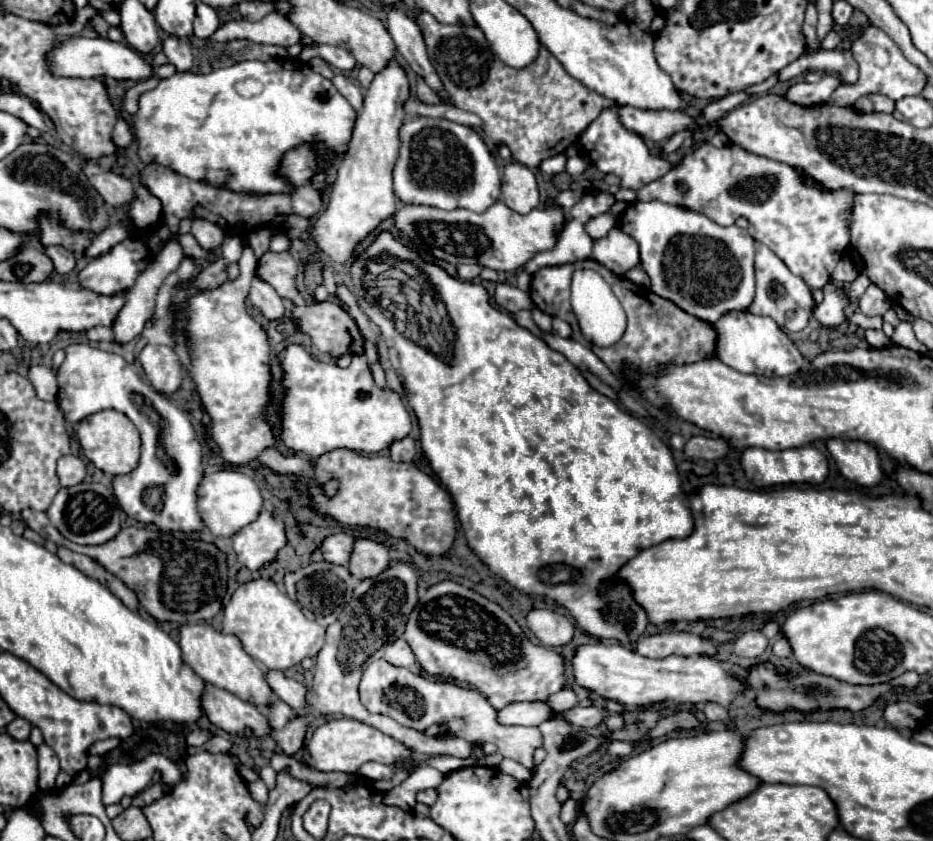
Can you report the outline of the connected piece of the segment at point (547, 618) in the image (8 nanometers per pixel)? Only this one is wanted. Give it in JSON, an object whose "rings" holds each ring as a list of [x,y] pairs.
{"rings":[[[533,609],[527,615],[527,627],[545,647],[559,647],[571,641],[573,637],[573,623],[569,617],[549,609]]]}

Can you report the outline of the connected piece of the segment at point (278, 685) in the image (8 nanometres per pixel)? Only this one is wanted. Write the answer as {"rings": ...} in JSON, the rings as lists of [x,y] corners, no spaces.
{"rings":[[[269,669],[265,673],[265,679],[267,679],[269,687],[273,689],[273,693],[279,699],[283,699],[289,707],[301,711],[303,705],[307,705],[307,687],[305,685],[301,685],[301,683],[289,679],[289,677],[285,677],[277,669]]]}

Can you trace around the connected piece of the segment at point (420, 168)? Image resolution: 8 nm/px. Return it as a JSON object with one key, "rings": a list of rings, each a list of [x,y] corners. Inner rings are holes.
{"rings":[[[413,117],[399,129],[399,157],[393,169],[393,191],[403,203],[437,209],[469,209],[483,213],[499,199],[499,165],[485,139],[471,127],[447,119]],[[421,131],[421,151],[419,151]]]}

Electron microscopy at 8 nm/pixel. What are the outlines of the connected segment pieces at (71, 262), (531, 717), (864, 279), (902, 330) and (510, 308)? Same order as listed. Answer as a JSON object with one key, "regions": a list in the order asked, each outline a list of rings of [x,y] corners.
{"regions":[[[[51,247],[51,249],[45,249],[45,253],[53,259],[55,263],[55,271],[65,275],[65,273],[71,273],[75,269],[75,255],[73,253],[67,253],[67,249],[59,249],[59,247]]],[[[533,701],[533,703],[511,703],[499,711],[497,719],[501,725],[539,725],[549,715],[551,711],[547,709],[547,703]]],[[[859,275],[849,287],[847,287],[847,295],[849,295],[849,299],[853,301],[853,299],[859,299],[861,297],[861,293],[867,289],[871,285],[871,281],[869,281],[869,277],[867,275]]],[[[903,321],[897,329],[895,329],[895,335],[891,337],[893,345],[901,345],[901,347],[907,347],[907,349],[913,349],[915,347],[915,335],[913,335],[913,329],[911,329],[911,321]]],[[[499,283],[497,289],[495,289],[495,305],[513,315],[517,313],[519,309],[533,309],[533,301],[529,297],[529,293],[523,293],[521,289],[513,287],[513,285],[507,285],[507,283]]]]}

